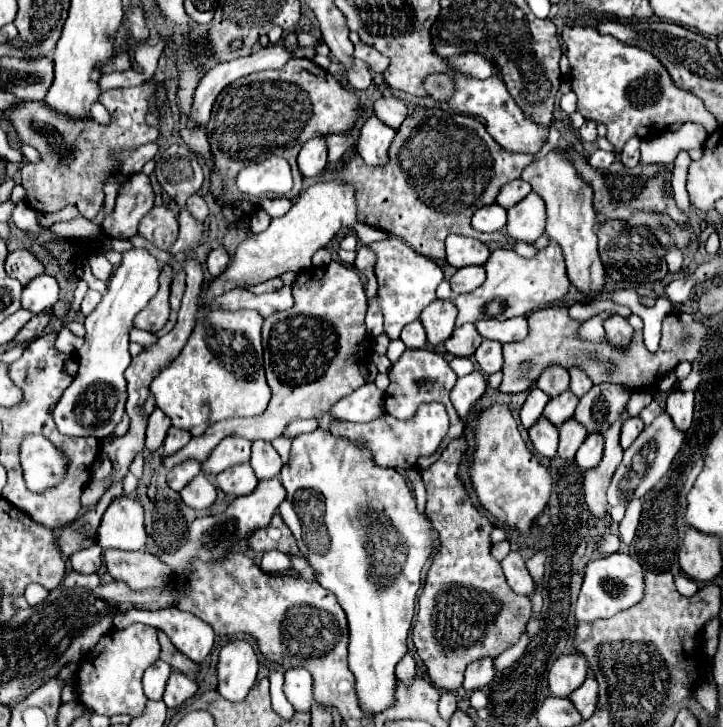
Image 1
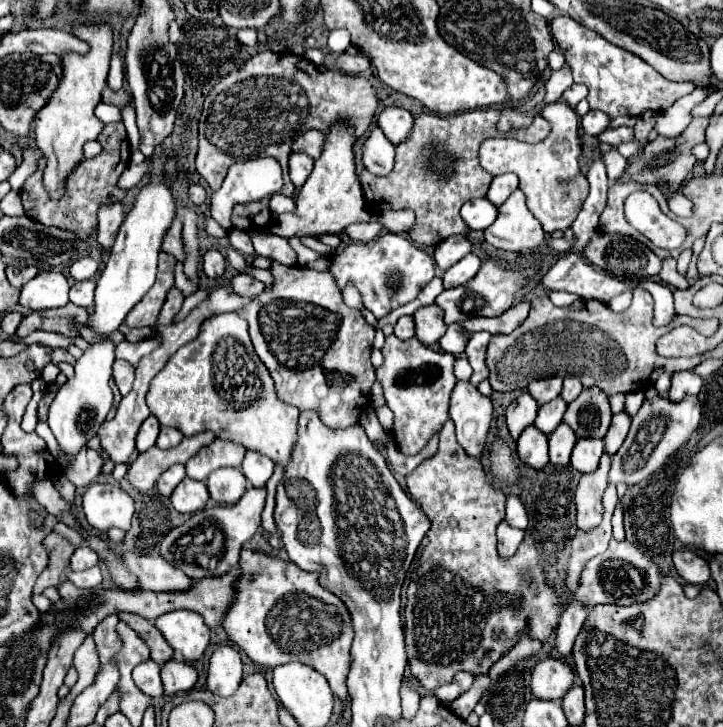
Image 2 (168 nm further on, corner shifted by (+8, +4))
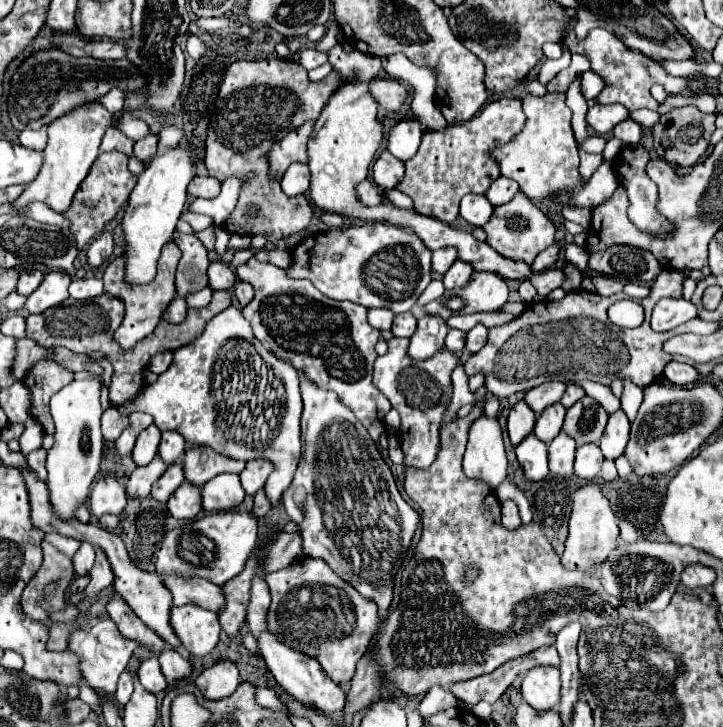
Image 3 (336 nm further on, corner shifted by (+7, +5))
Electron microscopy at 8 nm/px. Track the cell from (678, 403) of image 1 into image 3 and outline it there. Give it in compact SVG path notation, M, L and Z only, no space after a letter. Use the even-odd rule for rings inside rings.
M674 360L666 364L664 376L666 376L672 384L680 384L680 386L686 386L686 384L698 380L698 372L696 372L694 366L682 364L682 362L674 362Z

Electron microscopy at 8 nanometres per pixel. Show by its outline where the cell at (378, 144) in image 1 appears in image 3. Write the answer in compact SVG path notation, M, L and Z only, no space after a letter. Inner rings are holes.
M384 150L372 168L372 176L380 188L394 190L396 184L400 184L404 178L404 164L396 160L388 150Z

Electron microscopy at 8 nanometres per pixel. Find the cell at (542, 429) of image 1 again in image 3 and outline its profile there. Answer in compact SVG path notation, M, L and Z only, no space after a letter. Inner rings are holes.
M534 434L522 440L522 444L516 446L516 458L520 462L520 468L528 480L544 480L548 474L548 460L546 460L546 444L538 440Z

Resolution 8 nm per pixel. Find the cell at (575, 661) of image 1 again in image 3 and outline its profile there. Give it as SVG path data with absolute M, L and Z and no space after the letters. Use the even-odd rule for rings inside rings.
M554 666L532 668L522 680L520 694L534 710L554 710L560 700L560 672Z

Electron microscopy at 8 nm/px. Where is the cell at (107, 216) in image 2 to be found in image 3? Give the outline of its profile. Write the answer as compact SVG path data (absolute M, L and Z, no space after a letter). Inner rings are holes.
M106 232L106 234L98 236L98 238L90 244L90 248L88 248L88 252L86 252L88 264L90 264L92 268L102 266L102 264L112 256L112 250L114 250L112 232Z

